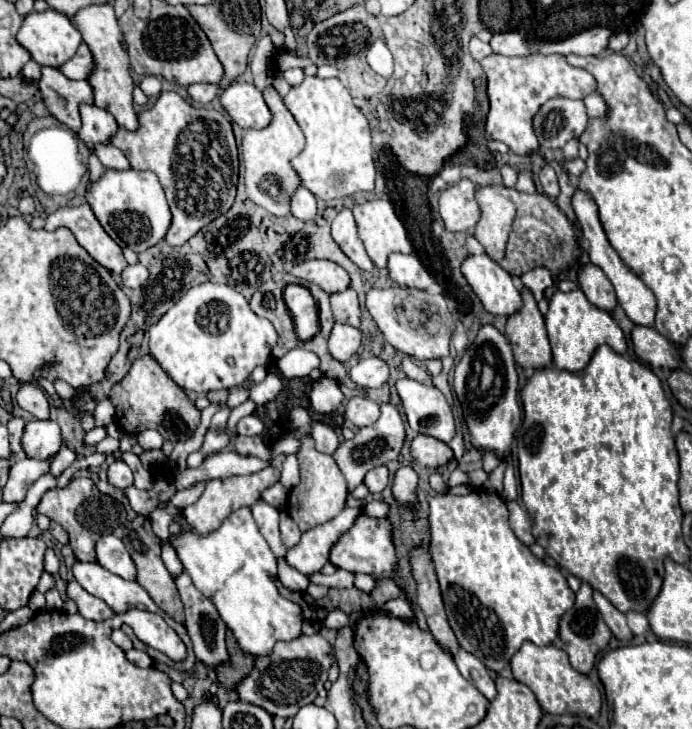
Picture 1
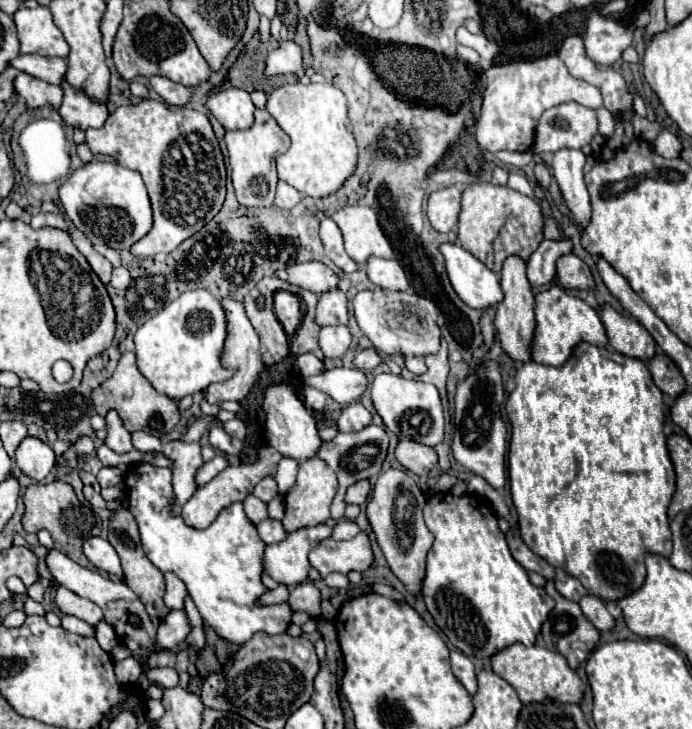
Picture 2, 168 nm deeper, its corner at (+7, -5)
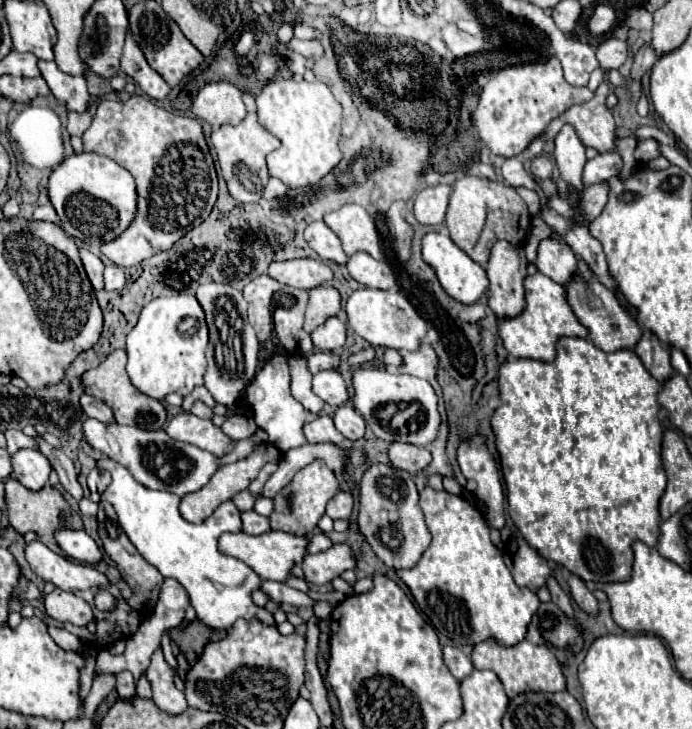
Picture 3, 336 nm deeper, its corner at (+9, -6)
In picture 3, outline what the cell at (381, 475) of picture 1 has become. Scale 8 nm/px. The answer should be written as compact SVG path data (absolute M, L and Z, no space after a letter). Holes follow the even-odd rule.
M339 491L329 503L327 503L327 515L331 519L347 519L353 511L353 495L349 491Z

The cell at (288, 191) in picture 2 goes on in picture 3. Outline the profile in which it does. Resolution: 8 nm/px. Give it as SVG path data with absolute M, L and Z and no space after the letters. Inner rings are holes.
M269 179L269 183L267 183L267 187L265 187L265 191L263 191L263 197L265 199L281 199L281 197L285 197L287 195L287 185L285 183L281 183L279 179Z

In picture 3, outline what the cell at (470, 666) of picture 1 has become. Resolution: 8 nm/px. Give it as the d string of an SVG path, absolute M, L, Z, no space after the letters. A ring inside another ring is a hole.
M443 647L443 659L457 681L463 681L463 677L471 675L471 671L473 671L471 659L467 655L463 655L463 651L459 651L457 647Z

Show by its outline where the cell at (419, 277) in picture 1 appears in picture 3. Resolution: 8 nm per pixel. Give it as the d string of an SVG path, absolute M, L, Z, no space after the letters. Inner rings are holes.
M367 253L351 255L345 267L347 267L349 275L365 287L375 287L375 289L395 287L395 275L393 275L391 267L385 261L377 261Z

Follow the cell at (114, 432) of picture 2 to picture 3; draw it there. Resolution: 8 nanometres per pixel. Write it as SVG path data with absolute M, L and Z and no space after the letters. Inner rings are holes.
M83 395L83 397L81 397L81 407L83 407L83 411L85 411L89 417L93 417L93 419L99 419L99 421L103 421L103 423L115 421L111 409L109 409L103 401L99 401L99 399L91 397L91 395Z

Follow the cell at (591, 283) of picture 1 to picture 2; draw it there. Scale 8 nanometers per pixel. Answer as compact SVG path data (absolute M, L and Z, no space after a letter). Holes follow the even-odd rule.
M563 254L557 260L557 284L563 286L565 290L573 290L573 288L593 290L595 288L589 266L573 254Z

